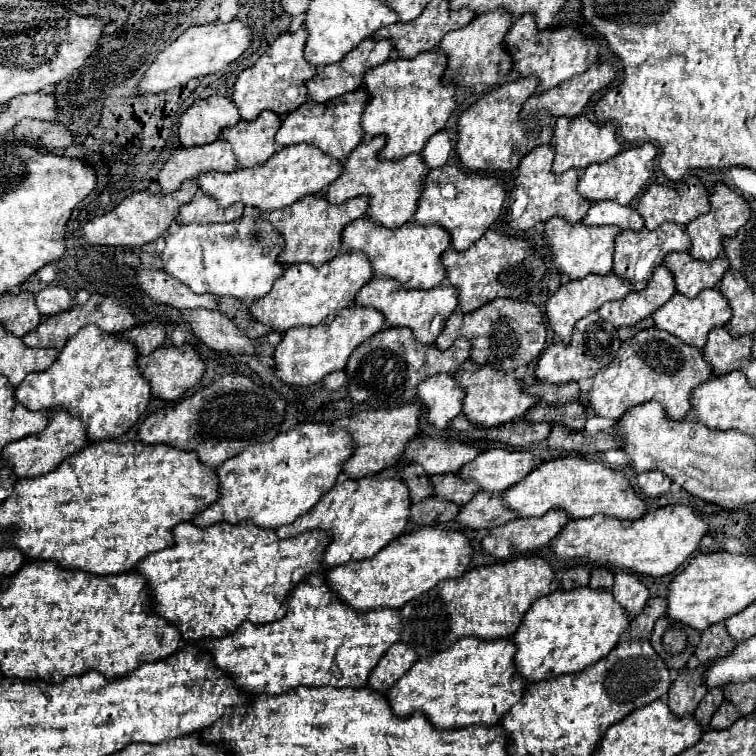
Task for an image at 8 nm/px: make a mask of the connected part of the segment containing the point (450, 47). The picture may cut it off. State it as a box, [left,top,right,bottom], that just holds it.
[439,10,513,86]

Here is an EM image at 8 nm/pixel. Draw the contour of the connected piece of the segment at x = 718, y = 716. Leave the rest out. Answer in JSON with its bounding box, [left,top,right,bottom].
[709,702,741,730]

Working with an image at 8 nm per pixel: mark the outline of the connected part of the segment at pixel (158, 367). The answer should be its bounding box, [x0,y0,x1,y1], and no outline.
[139,344,205,400]

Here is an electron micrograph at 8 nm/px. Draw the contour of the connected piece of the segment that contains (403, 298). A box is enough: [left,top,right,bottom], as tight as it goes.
[357,278,459,344]

